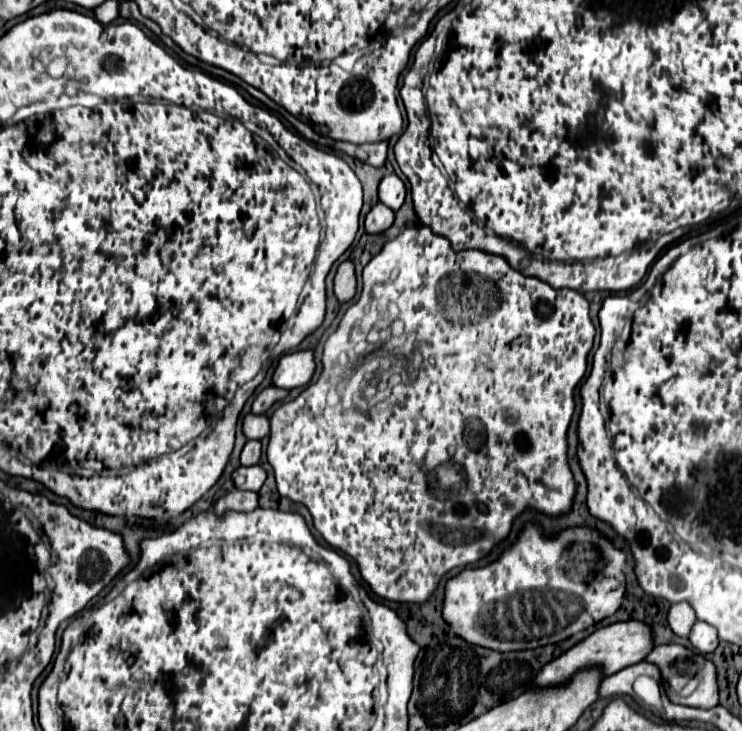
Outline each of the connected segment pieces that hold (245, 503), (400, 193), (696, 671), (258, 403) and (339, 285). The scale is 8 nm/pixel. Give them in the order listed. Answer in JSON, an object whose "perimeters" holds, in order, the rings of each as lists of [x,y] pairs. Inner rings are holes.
{"perimeters":[[[[233,488],[231,492],[227,492],[225,496],[221,496],[215,502],[215,512],[223,514],[225,510],[237,510],[237,512],[251,512],[253,508],[257,508],[257,494],[255,492],[243,492]]],[[[391,174],[391,176],[385,176],[379,184],[379,200],[389,206],[391,210],[399,210],[403,200],[405,200],[405,184],[401,182],[401,178],[397,174]]],[[[665,644],[665,646],[655,646],[653,652],[647,656],[651,664],[657,664],[661,668],[661,678],[663,684],[667,684],[669,700],[675,704],[685,704],[685,706],[697,706],[697,708],[713,708],[719,702],[717,694],[717,670],[711,660],[707,660],[703,654],[697,654],[695,650],[689,650],[681,644]],[[697,678],[697,686],[691,694],[683,694],[683,688]]],[[[269,386],[265,388],[253,402],[253,414],[265,414],[269,412],[277,402],[281,402],[283,398],[287,398],[289,390],[283,390],[283,388],[275,388],[275,386]]],[[[341,262],[335,274],[335,296],[339,302],[349,302],[357,292],[357,278],[353,262]]]]}

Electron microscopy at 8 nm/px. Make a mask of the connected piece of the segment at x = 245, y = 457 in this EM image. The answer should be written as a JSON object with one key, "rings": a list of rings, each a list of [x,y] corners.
{"rings":[[[247,440],[243,452],[241,452],[241,464],[243,466],[253,466],[259,464],[261,458],[261,442],[259,440]]]}

